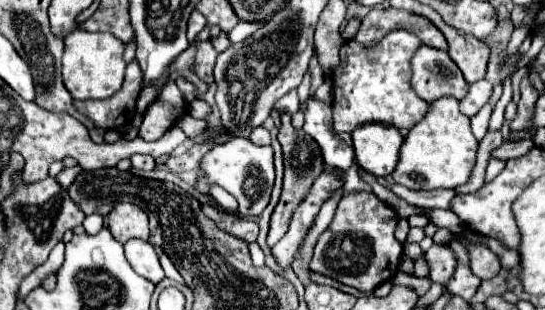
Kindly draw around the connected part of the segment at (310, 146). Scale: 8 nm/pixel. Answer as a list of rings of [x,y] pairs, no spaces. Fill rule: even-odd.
[[[282,112],[282,126],[280,126],[280,132],[278,132],[278,142],[282,144],[282,152],[284,152],[284,184],[282,184],[280,200],[278,200],[278,204],[274,208],[272,218],[270,218],[270,230],[268,230],[268,238],[266,238],[266,244],[270,248],[288,232],[290,218],[292,218],[294,210],[300,206],[300,202],[304,200],[304,196],[312,188],[312,182],[326,168],[324,158],[322,158],[322,150],[316,144],[316,140],[308,138],[308,134],[304,130],[296,130],[292,126],[292,122],[290,122],[290,114],[286,114],[286,112]]]

